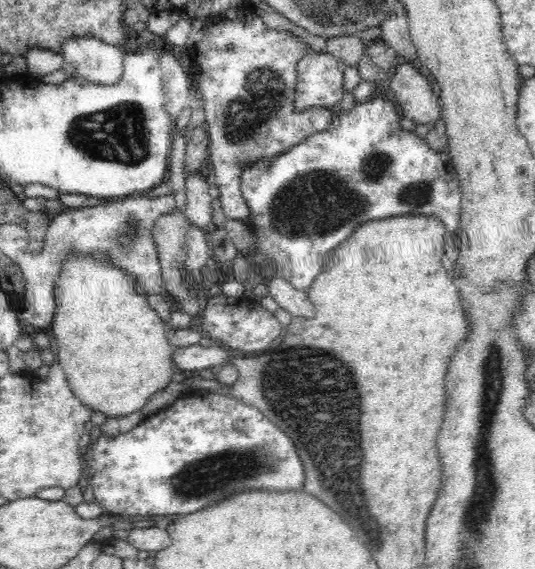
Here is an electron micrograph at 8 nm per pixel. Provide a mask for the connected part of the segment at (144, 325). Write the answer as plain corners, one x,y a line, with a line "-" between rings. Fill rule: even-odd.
69,254
61,266
54,291
58,305
47,332
55,336
56,361
63,366
69,387
81,400
81,405
89,406
92,413
104,413
107,418
128,416
145,407
152,394
164,390
172,382
173,347
165,336
164,322
149,306
148,297
137,292
133,277
105,258

